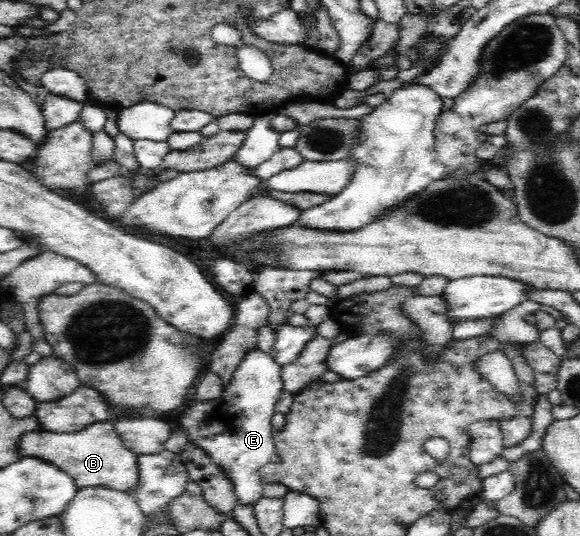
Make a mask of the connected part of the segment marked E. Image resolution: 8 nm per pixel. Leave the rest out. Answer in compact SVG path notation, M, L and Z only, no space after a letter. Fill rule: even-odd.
M256 345L244 355L220 399L200 401L179 417L179 427L186 432L188 442L202 448L212 463L225 471L235 488L238 505L256 505L262 499L260 469L277 459L272 416L285 391L281 372L282 366Z

